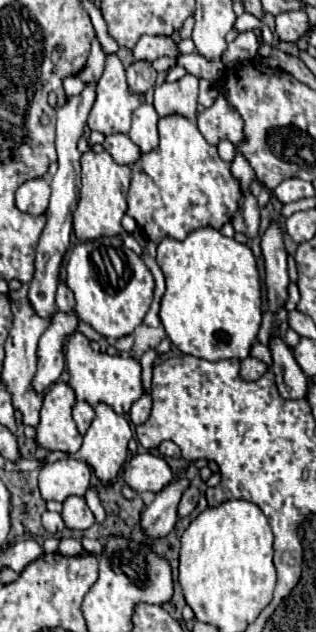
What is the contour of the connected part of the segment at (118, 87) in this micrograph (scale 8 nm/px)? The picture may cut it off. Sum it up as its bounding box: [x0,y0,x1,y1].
[89,54,143,136]

